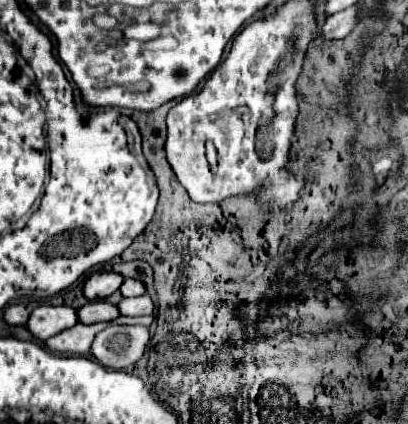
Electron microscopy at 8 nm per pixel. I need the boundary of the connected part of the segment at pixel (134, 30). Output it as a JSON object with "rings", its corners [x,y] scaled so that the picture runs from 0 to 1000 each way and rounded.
{"rings":[[[316,59],[301,68],[309,92],[365,97],[392,85],[395,73],[373,73],[373,59]]]}

